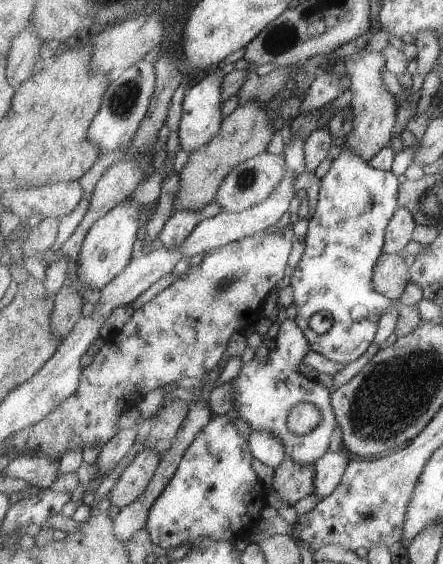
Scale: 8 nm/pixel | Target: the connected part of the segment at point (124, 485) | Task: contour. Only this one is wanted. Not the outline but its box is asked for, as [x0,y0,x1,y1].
[109,449,162,509]

